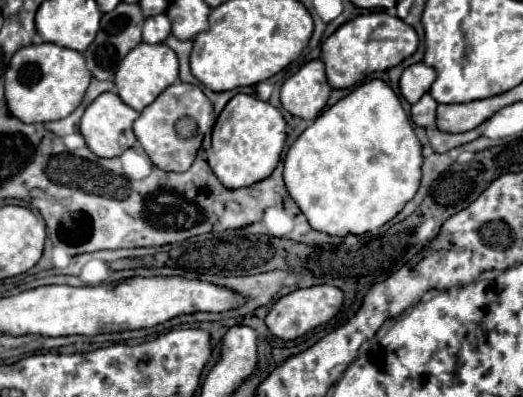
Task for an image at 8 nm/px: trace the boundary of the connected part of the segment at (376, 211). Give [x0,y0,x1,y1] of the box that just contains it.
[285,79,421,235]

